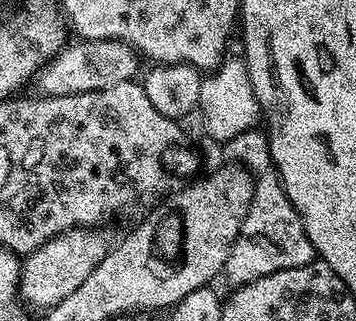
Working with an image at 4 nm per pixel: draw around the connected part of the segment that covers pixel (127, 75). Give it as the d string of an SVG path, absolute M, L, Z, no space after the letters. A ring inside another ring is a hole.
M81 40L65 47L50 62L46 62L35 76L38 90L46 97L59 95L82 94L85 91L101 91L103 88L113 88L117 84L132 81L137 68L141 64L132 47L119 41Z

